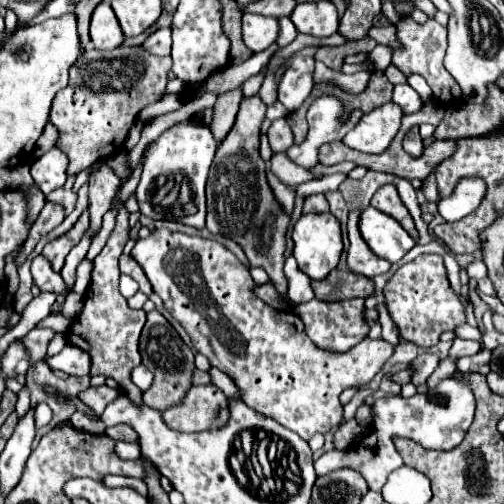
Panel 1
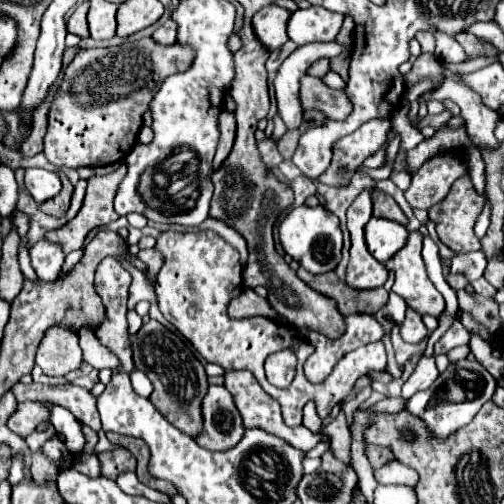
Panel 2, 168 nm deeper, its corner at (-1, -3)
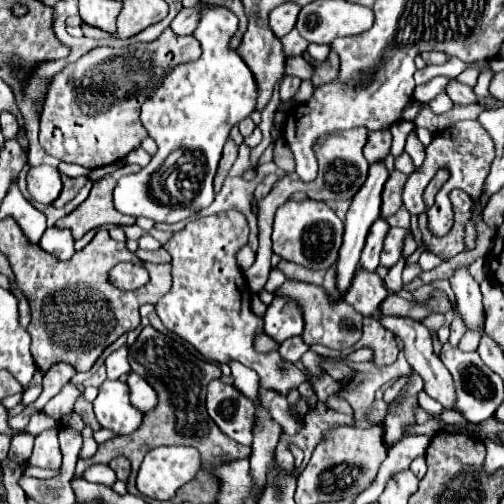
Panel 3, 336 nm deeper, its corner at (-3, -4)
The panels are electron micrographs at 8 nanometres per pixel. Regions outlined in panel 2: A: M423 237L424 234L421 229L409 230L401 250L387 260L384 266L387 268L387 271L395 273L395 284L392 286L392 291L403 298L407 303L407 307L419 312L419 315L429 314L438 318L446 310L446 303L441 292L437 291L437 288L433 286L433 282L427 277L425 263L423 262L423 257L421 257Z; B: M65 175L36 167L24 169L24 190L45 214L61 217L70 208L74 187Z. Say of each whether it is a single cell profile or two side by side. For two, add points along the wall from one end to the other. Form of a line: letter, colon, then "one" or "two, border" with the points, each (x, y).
A: one
B: two, border (59, 175), (58, 178), (61, 182), (60, 190), (51, 199), (46, 199), (40, 205)

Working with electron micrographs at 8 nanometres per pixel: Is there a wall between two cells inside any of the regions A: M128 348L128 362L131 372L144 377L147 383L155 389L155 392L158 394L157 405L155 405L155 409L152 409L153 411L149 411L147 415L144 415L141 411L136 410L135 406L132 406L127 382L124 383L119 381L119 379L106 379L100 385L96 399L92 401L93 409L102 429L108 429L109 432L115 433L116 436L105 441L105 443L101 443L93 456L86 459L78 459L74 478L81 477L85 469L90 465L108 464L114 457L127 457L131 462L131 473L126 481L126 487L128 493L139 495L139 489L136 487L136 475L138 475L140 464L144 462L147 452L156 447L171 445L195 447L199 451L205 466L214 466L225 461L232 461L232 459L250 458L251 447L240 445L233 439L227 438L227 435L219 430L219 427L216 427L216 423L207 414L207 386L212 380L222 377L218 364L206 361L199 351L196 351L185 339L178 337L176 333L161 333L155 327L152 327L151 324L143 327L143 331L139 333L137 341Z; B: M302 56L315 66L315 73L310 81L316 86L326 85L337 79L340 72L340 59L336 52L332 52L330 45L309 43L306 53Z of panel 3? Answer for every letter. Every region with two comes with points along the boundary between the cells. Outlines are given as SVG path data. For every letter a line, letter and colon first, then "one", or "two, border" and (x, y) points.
A: two, border (144, 415), (140, 425), (134, 431), (129, 434), (116, 436)
B: two, border (306, 51), (315, 61), (321, 62), (332, 52)

